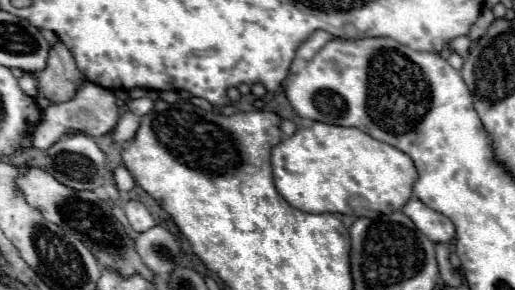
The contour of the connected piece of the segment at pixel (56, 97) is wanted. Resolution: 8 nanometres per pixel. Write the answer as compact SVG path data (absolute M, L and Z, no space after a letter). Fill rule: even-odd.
M56 41L50 47L48 65L36 75L36 79L38 95L52 103L64 103L66 99L72 99L74 91L84 81L70 51L62 41Z

